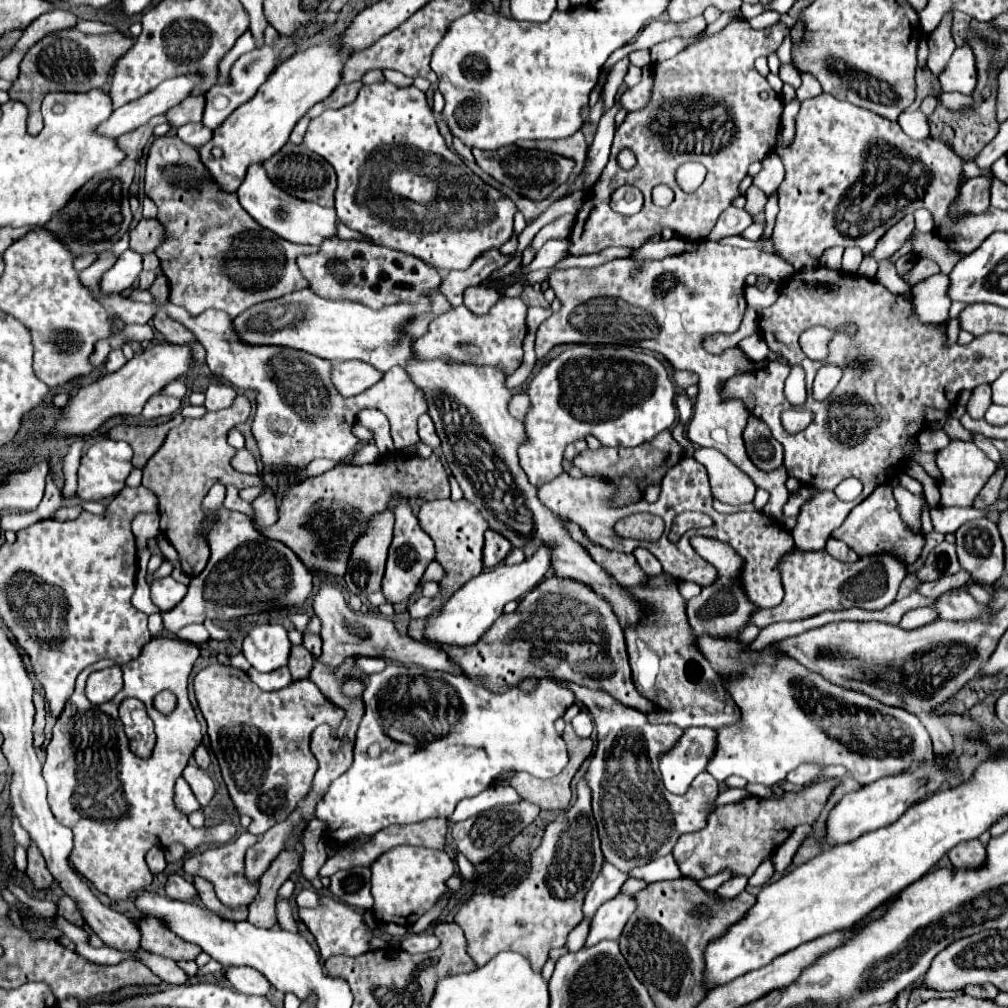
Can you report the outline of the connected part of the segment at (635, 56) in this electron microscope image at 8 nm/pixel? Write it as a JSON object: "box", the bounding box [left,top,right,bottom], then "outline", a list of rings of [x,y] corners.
{"box":[629,50,650,67],"outline":[[[636,50],[629,55],[630,63],[638,67],[646,66],[650,63],[650,50]]]}

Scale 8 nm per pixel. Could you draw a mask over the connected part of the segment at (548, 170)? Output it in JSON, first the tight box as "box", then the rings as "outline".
{"box":[473,144,575,200],"outline":[[[515,144],[495,150],[495,152],[483,152],[483,150],[475,148],[473,156],[475,156],[477,164],[487,174],[491,174],[497,182],[509,186],[517,194],[531,198],[531,200],[547,198],[557,186],[567,182],[567,178],[573,174],[573,168],[575,168],[575,162],[561,154],[551,154],[551,152],[543,152],[543,150],[523,150]]]}

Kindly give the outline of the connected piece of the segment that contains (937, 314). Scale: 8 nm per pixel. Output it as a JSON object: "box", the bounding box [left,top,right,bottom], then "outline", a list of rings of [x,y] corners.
{"box":[911,272,951,324],"outline":[[[941,272],[911,288],[915,314],[921,318],[921,322],[939,324],[947,320],[947,310],[951,306],[951,300],[947,300],[947,288],[949,277]]]}

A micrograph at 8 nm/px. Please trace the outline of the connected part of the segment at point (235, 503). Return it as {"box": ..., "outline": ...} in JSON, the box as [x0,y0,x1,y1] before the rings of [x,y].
{"box":[223,450,449,576],"outline":[[[397,450],[397,456],[379,458],[373,464],[337,466],[317,478],[307,478],[305,482],[297,484],[295,488],[289,488],[283,494],[279,506],[279,520],[277,520],[275,494],[265,492],[261,496],[263,526],[257,524],[253,506],[239,498],[237,488],[235,492],[229,486],[226,487],[223,504],[229,510],[245,512],[251,518],[253,526],[263,536],[287,544],[309,570],[325,572],[331,576],[345,576],[349,550],[353,550],[353,542],[369,528],[371,518],[379,512],[385,512],[389,504],[397,498],[423,498],[423,500],[449,498],[449,476],[437,454],[421,458],[419,454],[411,456]]]}

